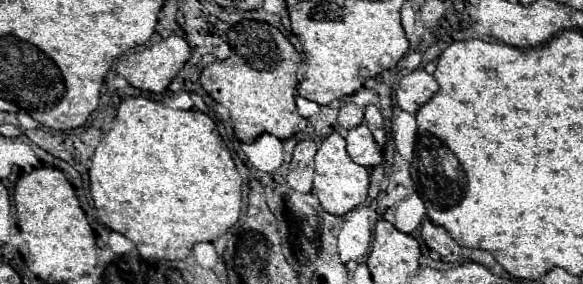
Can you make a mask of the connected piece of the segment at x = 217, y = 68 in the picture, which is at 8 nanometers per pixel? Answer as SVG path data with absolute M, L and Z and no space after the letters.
M242 21L236 23L230 31L228 31L228 39L230 45L234 49L234 53L226 59L226 61L214 61L212 65L208 65L202 71L202 87L222 105L228 105L232 121L234 121L234 131L238 135L238 139L242 141L254 141L260 133L268 131L272 135L276 135L278 139L288 139L292 137L296 131L306 131L312 133L314 127L308 119L304 119L298 111L296 111L297 83L296 69L298 69L298 53L294 49L294 45L288 43L288 39L272 25L262 23L262 21Z

